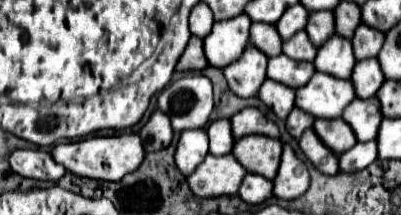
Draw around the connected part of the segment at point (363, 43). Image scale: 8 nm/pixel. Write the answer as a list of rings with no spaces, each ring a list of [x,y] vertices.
[[[359,25],[355,31],[355,41],[351,39],[355,55],[359,61],[369,59],[369,57],[377,57],[381,47],[383,47],[383,41],[385,41],[383,31],[377,31],[377,29],[365,27],[365,25]]]

